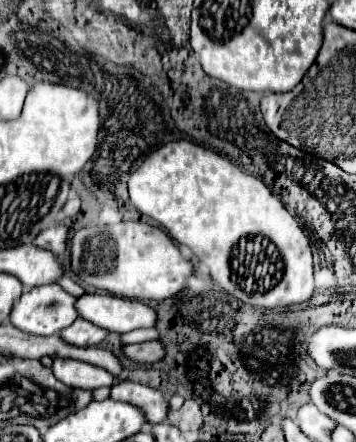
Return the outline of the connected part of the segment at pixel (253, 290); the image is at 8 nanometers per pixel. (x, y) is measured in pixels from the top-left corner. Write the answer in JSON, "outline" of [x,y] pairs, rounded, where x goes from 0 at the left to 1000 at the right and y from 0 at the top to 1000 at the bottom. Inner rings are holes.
{"outline":[[[520,314],[480,319],[419,351],[402,373],[368,391],[357,419],[368,459],[385,468],[385,477],[463,514],[497,550],[542,559],[548,581],[587,604],[598,636],[671,681],[688,676],[688,686],[711,695],[767,699],[823,686],[857,686],[885,663],[874,559],[834,495],[795,468],[784,446],[772,446],[728,400],[677,387],[615,346]],[[789,581],[801,586],[801,622],[789,622],[789,640],[778,640],[778,649],[756,649],[756,640],[744,640],[733,622],[750,604],[761,604],[761,586],[772,590]]]}

